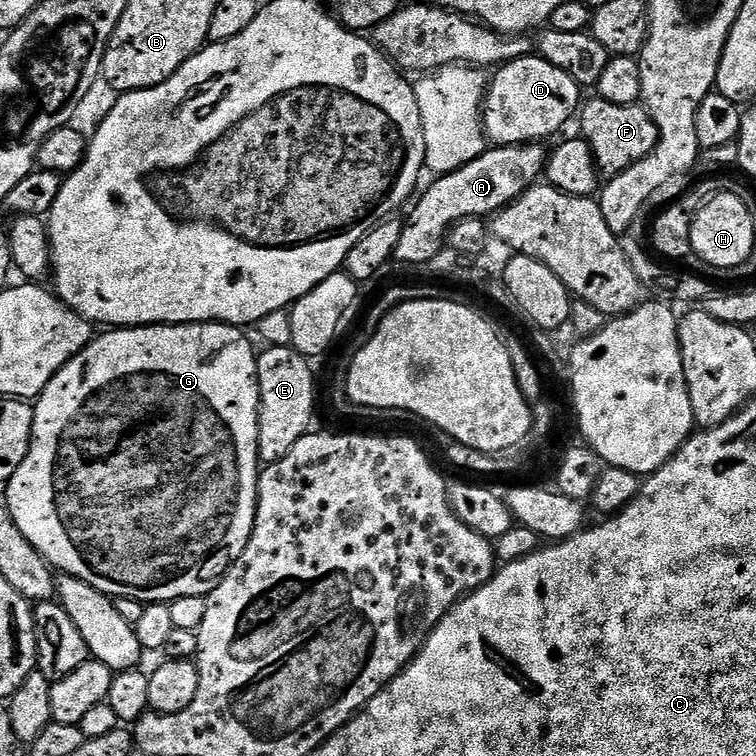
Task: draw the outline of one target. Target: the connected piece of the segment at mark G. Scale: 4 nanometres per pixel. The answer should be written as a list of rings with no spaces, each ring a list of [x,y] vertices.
[[[215,322],[211,324],[149,324],[142,328],[112,328],[101,332],[104,333],[101,336],[99,333],[77,356],[70,358],[70,362],[66,362],[66,366],[62,366],[62,370],[58,370],[58,374],[54,374],[54,378],[50,378],[43,394],[35,401],[32,445],[22,462],[22,466],[18,466],[18,470],[6,481],[8,509],[18,526],[18,530],[22,530],[26,542],[30,542],[30,546],[34,546],[34,550],[38,550],[38,554],[42,554],[42,558],[46,558],[57,573],[82,578],[82,582],[94,586],[94,590],[98,590],[102,594],[113,598],[121,596],[122,598],[138,600],[143,605],[171,602],[178,598],[190,598],[191,596],[207,598],[215,590],[220,579],[228,573],[232,563],[240,557],[242,550],[246,550],[246,542],[250,542],[250,534],[254,530],[254,522],[256,521],[256,493],[260,490],[260,474],[262,471],[260,451],[258,450],[260,387],[258,386],[258,374],[256,373],[257,349],[252,349],[251,342],[240,333],[243,331],[235,324],[218,324]]]

